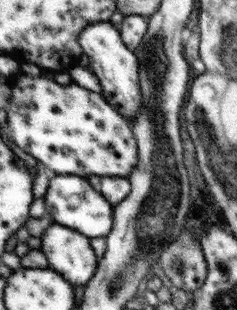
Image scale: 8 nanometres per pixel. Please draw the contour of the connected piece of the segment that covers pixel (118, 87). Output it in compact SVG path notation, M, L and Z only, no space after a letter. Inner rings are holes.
M109 21L86 26L79 33L78 43L89 57L88 69L94 72L102 84L105 100L131 123L131 119L142 112L143 105L138 56L126 47L119 28Z

